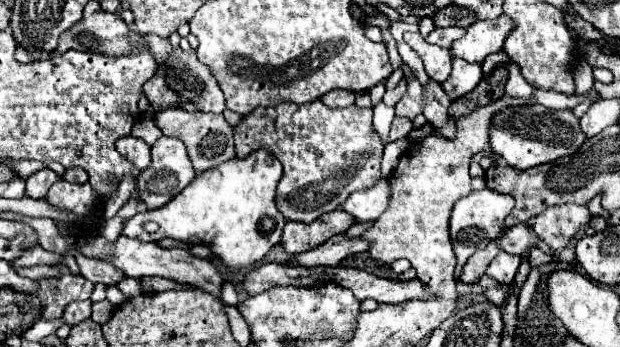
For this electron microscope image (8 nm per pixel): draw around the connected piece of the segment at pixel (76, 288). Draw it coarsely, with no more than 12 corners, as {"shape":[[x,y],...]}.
{"shape":[[61,267],[43,279],[43,319],[59,319],[71,301],[89,299],[93,283]]}

